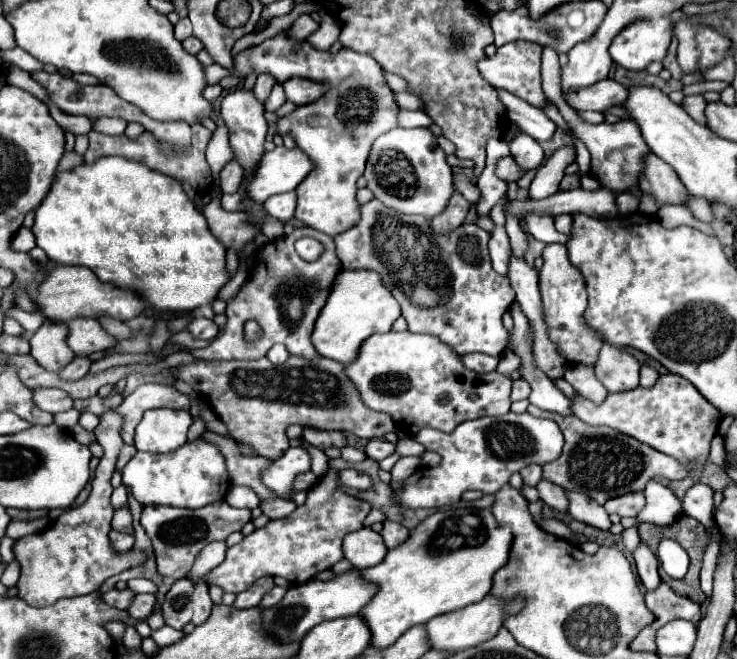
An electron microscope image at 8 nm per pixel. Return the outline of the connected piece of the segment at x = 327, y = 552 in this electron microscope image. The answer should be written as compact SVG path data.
M330 467L328 473L308 491L308 499L302 507L296 507L294 513L284 519L268 521L266 527L246 535L238 545L226 551L226 559L210 573L226 575L226 591L232 593L248 589L256 579L266 575L278 575L290 583L306 583L342 559L344 535L360 529L368 511L368 501L352 497L340 489L338 471Z

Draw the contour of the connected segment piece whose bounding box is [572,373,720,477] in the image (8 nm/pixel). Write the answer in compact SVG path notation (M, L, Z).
M674 373L662 375L650 389L636 387L626 393L610 393L600 407L588 403L584 397L578 397L578 401L572 403L572 409L574 415L584 423L612 427L618 433L630 435L640 443L646 443L652 449L678 459L684 465L698 459L698 467L690 471L692 477L700 475L708 459L710 441L716 435L720 423L720 411L708 399L704 399L704 395L700 395L700 391L696 391L688 379Z

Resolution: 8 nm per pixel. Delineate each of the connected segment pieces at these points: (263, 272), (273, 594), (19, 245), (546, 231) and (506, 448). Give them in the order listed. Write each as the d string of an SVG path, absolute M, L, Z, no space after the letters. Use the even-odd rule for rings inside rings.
M310 227L294 229L292 235L286 235L286 237L280 237L276 241L268 243L266 247L256 251L254 271L250 271L250 277L242 285L240 293L232 301L228 301L228 307L226 307L228 321L222 331L222 337L210 341L208 347L194 349L190 353L194 357L206 359L206 361L262 359L272 345L282 343L282 345L286 345L290 355L304 357L304 359L320 357L310 341L310 335L312 335L314 323L316 323L316 317L330 295L330 287L332 287L332 281L336 279L338 271L340 271L340 259L336 257L332 237L328 237L316 229L310 229ZM300 237L314 237L316 241L320 241L324 245L324 253L312 263L300 259L294 249L294 243ZM250 319L256 321L262 329L262 335L252 343L248 343L244 339L244 323Z
M275 586L271 592L268 592L266 595L264 595L259 606L262 608L270 608L272 606L278 605L283 599L286 591L286 588Z
M21 227L11 241L11 247L18 252L29 252L36 246L35 237L31 229Z
M536 213L536 215L526 215L524 217L526 221L526 231L528 235L532 235L534 239L542 241L542 243L566 243L568 237L558 233L554 229L554 217L552 215L542 215L542 213Z
M506 413L500 417L480 417L474 421L464 421L460 423L452 433L444 433L444 431L436 431L436 429L424 428L415 435L415 439L425 446L426 450L436 451L440 453L442 461L438 467L420 467L418 469L418 477L410 477L402 483L402 489L396 493L396 501L398 505L406 507L406 509L440 509L444 505L452 505L458 503L462 499L464 491L476 489L482 493L496 493L504 483L508 483L510 475L520 471L526 465L538 463L550 463L552 459L558 459L562 453L562 445L564 445L564 437L558 429L558 425L550 419L536 419L530 413Z

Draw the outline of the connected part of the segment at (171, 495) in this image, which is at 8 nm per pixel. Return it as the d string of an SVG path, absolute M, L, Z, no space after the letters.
M202 439L186 443L184 447L170 451L168 455L152 455L138 451L122 469L122 481L140 505L150 503L200 509L208 503L224 499L228 491L228 471L224 457L216 447L204 443Z

